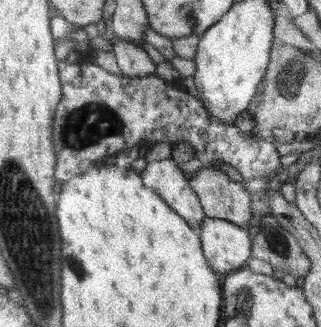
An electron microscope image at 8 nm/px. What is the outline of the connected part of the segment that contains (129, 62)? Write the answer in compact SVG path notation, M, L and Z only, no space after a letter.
M124 39L113 41L113 51L122 75L143 77L155 72L157 65L140 44Z

